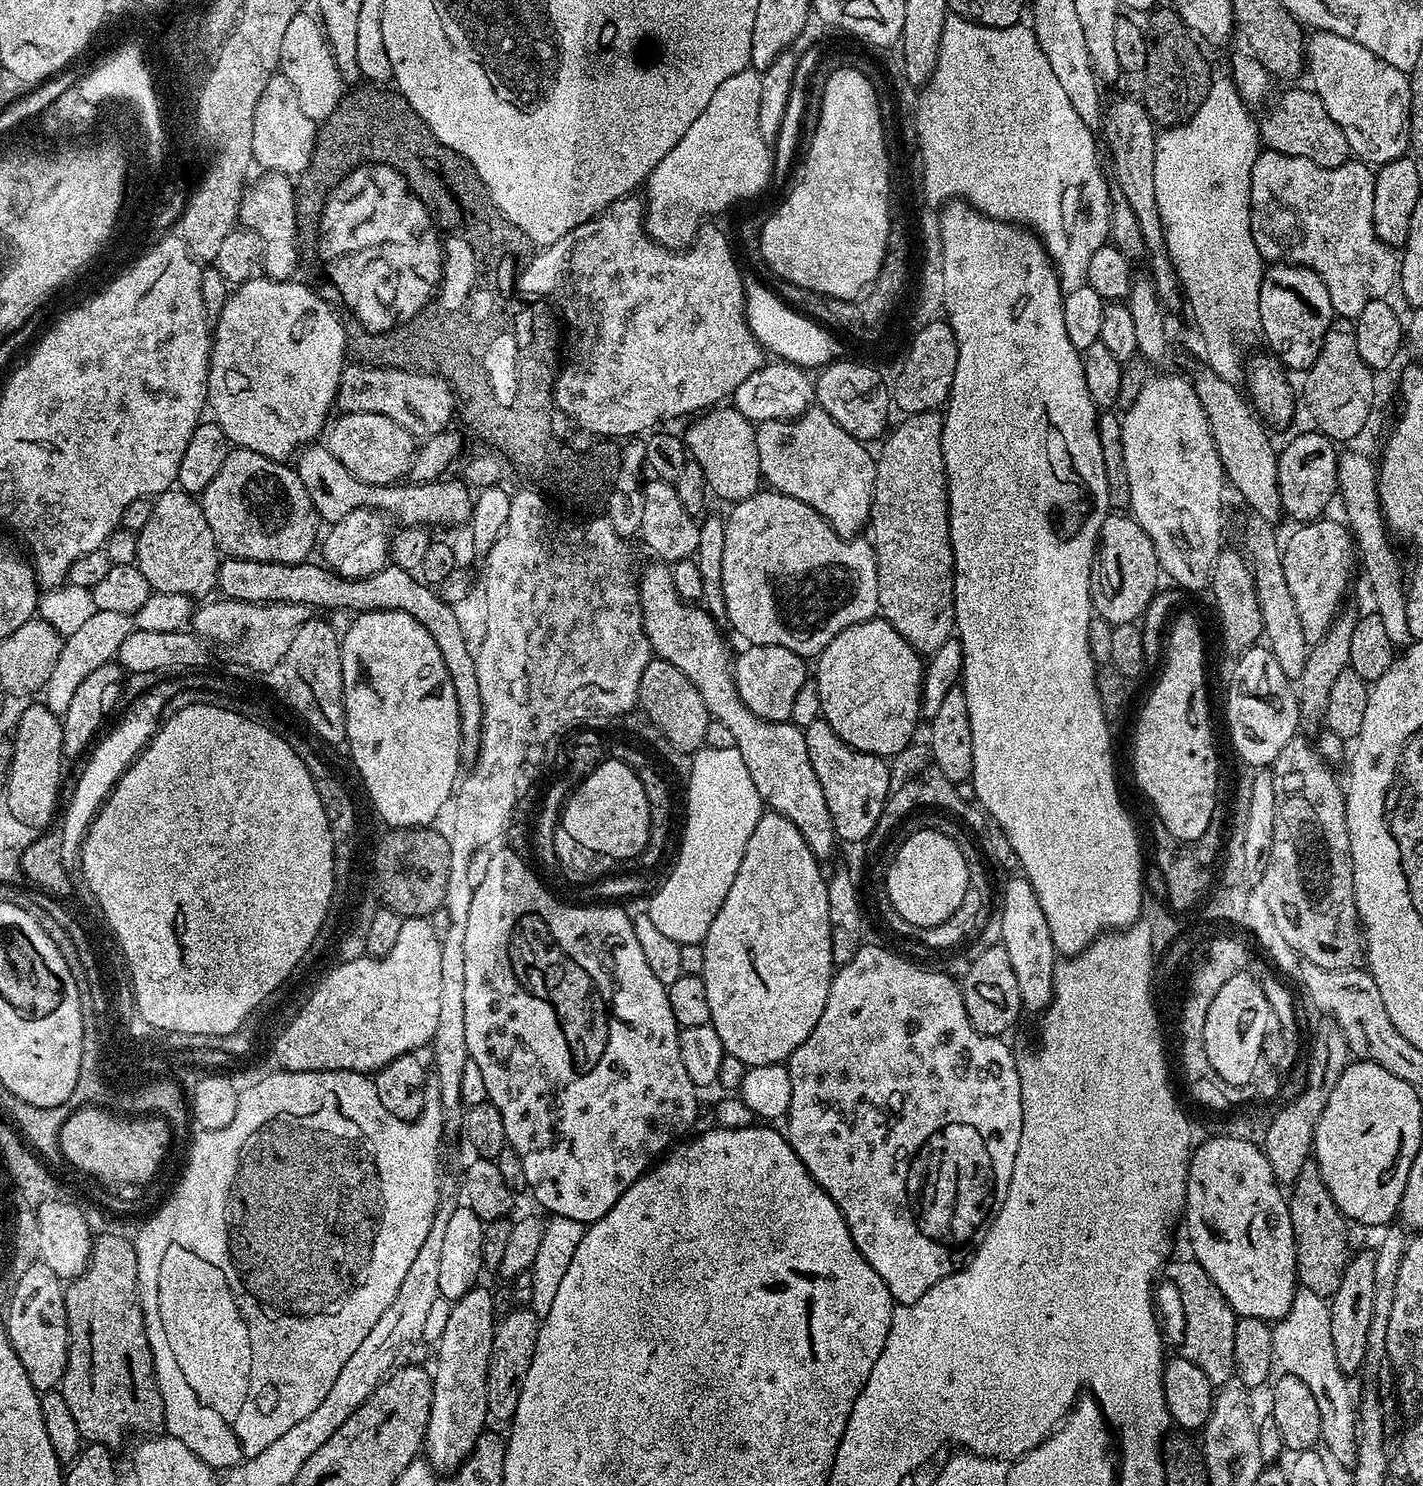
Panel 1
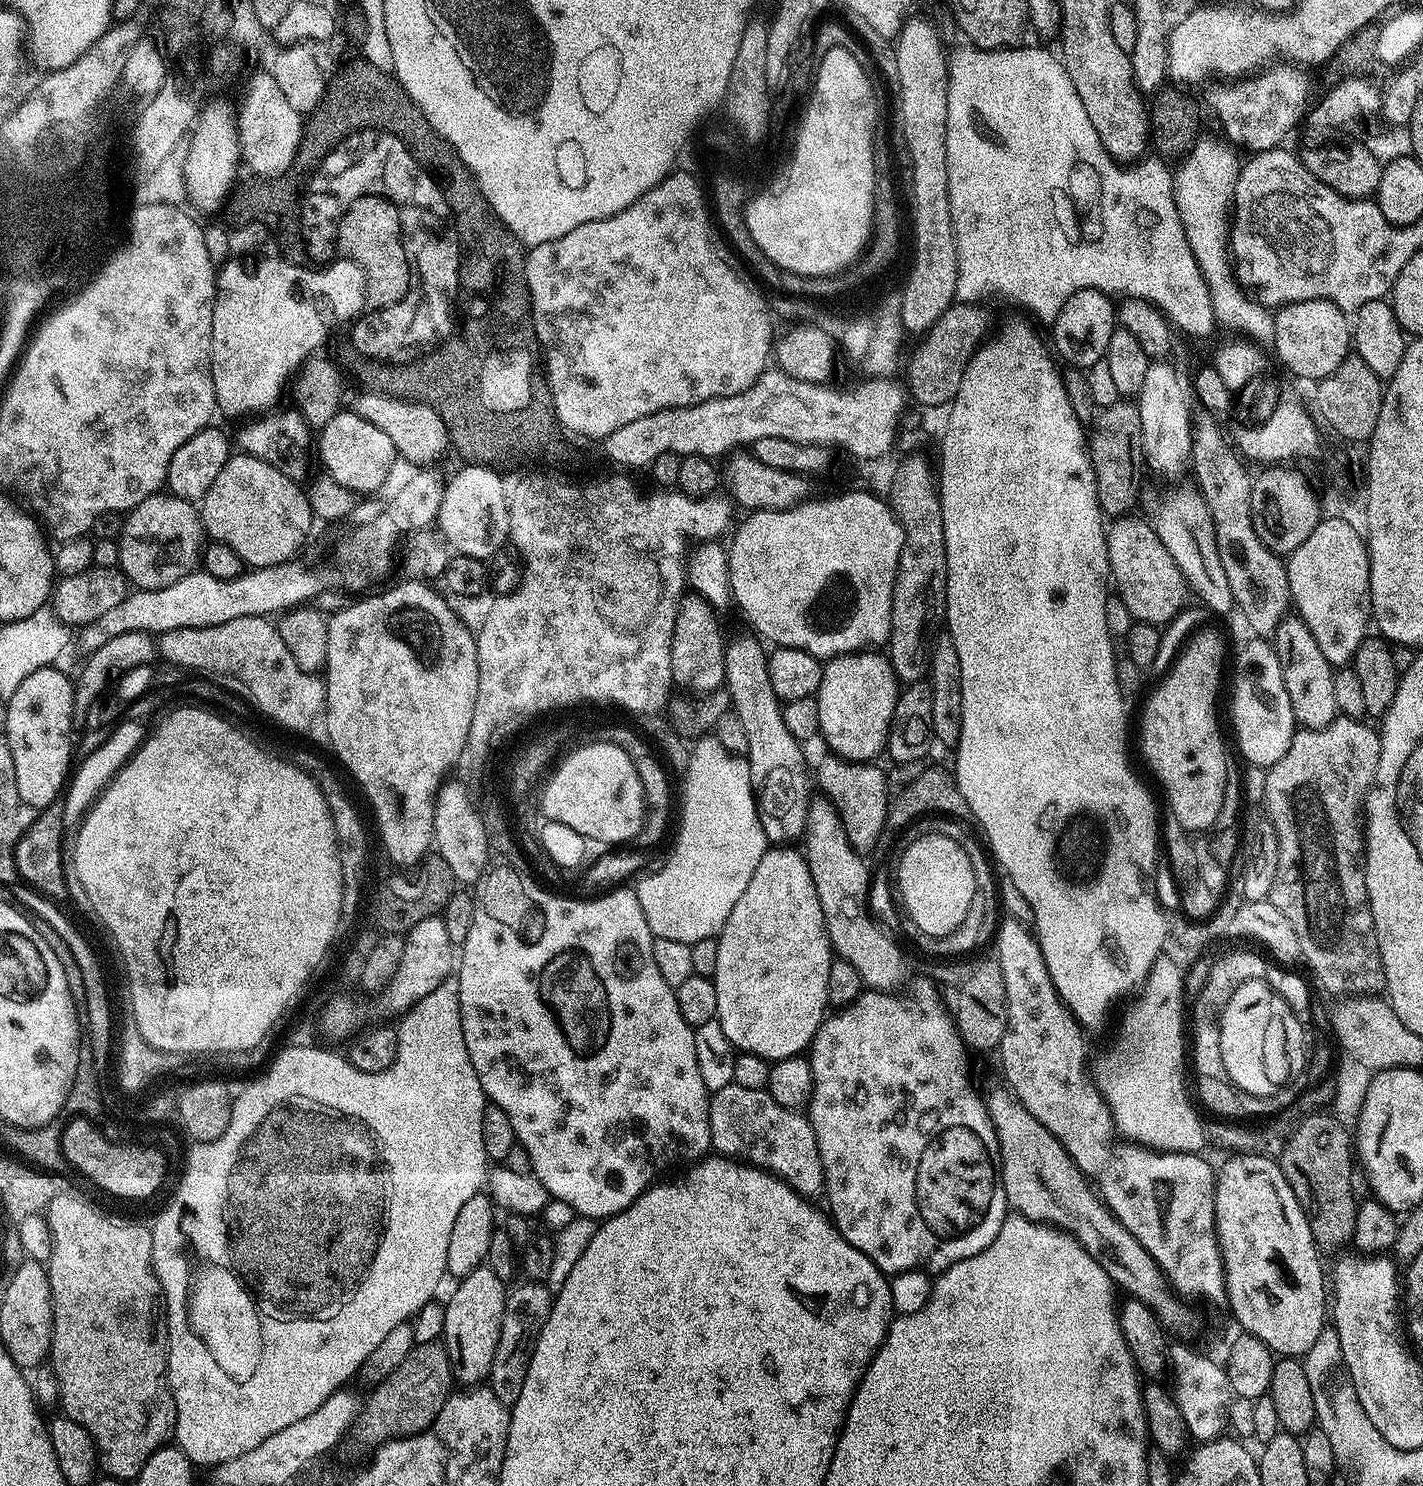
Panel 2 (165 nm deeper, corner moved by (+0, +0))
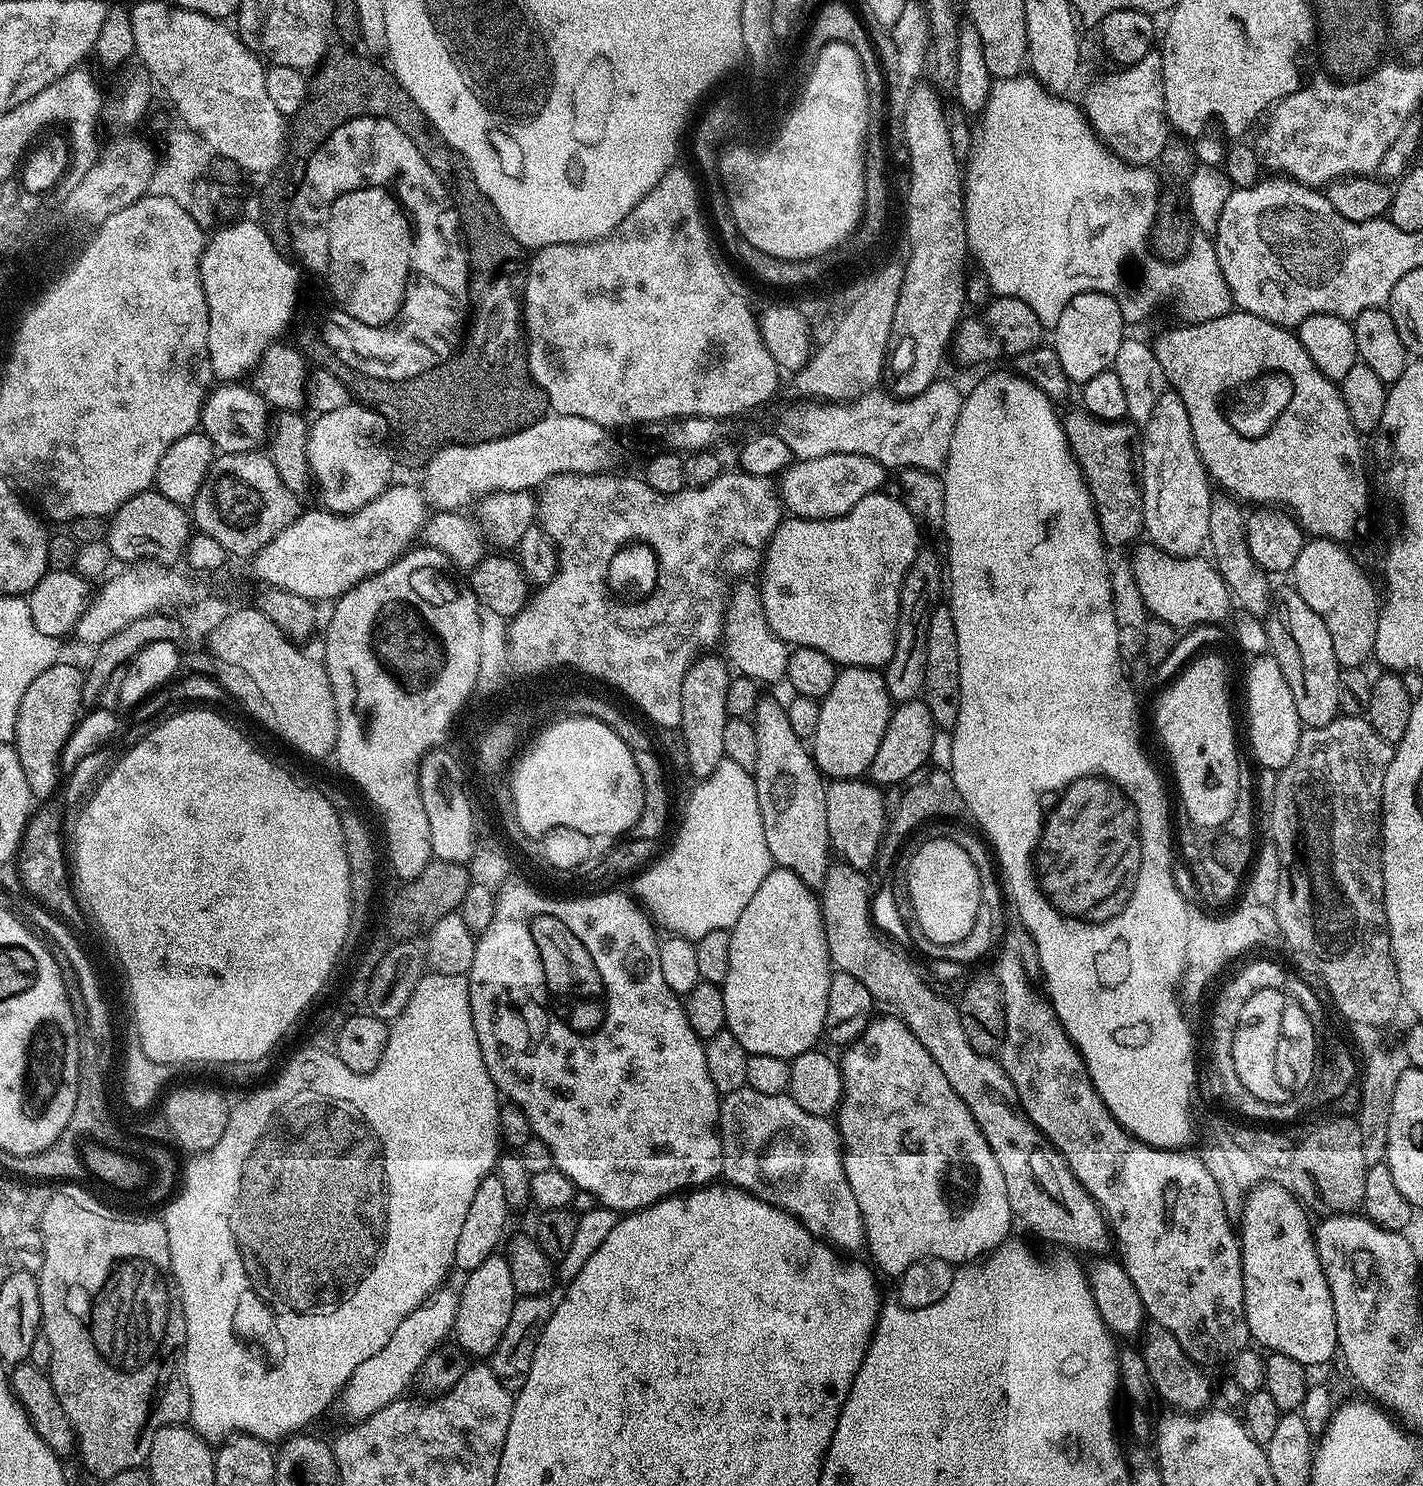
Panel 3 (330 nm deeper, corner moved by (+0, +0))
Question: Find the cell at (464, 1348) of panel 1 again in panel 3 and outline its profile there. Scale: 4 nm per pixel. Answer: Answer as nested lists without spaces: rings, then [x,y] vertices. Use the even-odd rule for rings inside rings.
[[[497,1254],[486,1258],[482,1266],[467,1273],[464,1289],[459,1289],[459,1312],[456,1315],[454,1340],[472,1358],[491,1357],[498,1346],[498,1338],[502,1338],[502,1330],[506,1330],[506,1322],[510,1322],[510,1310],[514,1310],[516,1291],[514,1277],[510,1275],[508,1257]]]

